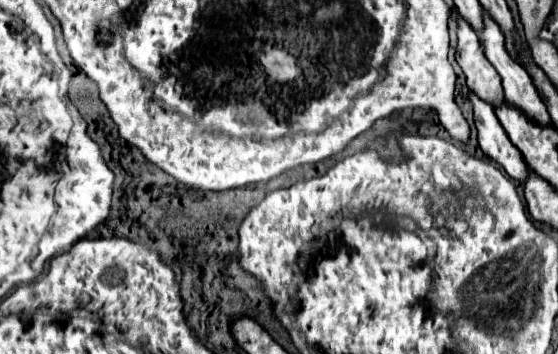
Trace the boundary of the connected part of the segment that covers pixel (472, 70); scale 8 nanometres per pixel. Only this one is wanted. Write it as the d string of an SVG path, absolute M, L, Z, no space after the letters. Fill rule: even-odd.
M458 18L458 52L456 60L466 74L468 88L484 102L498 106L504 102L502 96L502 78L486 60L484 50L480 46L478 36L466 24L466 20Z

